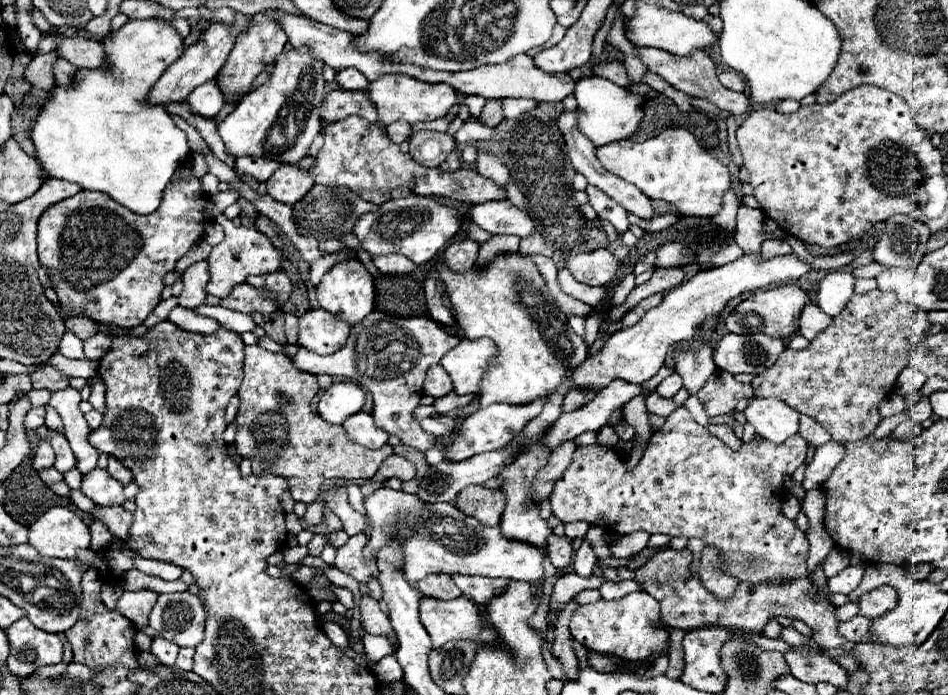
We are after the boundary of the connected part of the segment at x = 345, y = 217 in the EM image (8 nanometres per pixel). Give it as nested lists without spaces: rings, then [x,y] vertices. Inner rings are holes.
[[[315,185],[315,187],[293,207],[293,211],[295,211],[293,221],[297,223],[297,229],[299,229],[301,235],[313,237],[313,239],[317,239],[317,241],[325,241],[325,239],[337,239],[341,233],[353,231],[355,219],[359,219],[363,213],[377,211],[377,205],[359,199],[353,191],[349,191],[349,189],[345,189],[345,187]]]

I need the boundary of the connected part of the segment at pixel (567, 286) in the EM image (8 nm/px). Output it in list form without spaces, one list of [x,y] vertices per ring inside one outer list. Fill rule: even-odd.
[[[567,269],[559,271],[559,287],[563,293],[567,293],[567,295],[571,295],[571,297],[575,297],[575,299],[579,299],[591,307],[603,303],[609,297],[605,287],[591,287],[591,285],[579,283],[571,277],[571,273]]]

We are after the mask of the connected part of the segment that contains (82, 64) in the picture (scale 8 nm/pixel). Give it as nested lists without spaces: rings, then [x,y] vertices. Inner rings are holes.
[[[67,37],[59,45],[59,53],[63,59],[71,61],[79,69],[99,69],[105,67],[105,51],[103,45],[91,39]]]

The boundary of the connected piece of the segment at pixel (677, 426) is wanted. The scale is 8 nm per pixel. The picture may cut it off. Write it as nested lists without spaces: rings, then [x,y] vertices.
[[[677,407],[667,417],[665,425],[651,435],[647,451],[631,473],[625,471],[625,459],[615,449],[597,443],[579,447],[571,467],[561,475],[559,483],[555,483],[555,491],[549,495],[549,501],[553,515],[563,523],[587,521],[589,525],[597,525],[601,521],[611,533],[619,535],[647,531],[671,537],[699,537],[727,555],[727,571],[735,575],[737,581],[783,583],[807,573],[807,537],[781,513],[779,497],[781,489],[785,489],[785,477],[793,475],[793,471],[805,463],[805,455],[807,441],[799,433],[787,439],[787,443],[777,445],[769,441],[749,441],[743,443],[741,451],[733,451],[721,439],[713,437],[707,427],[695,423],[685,407]]]

